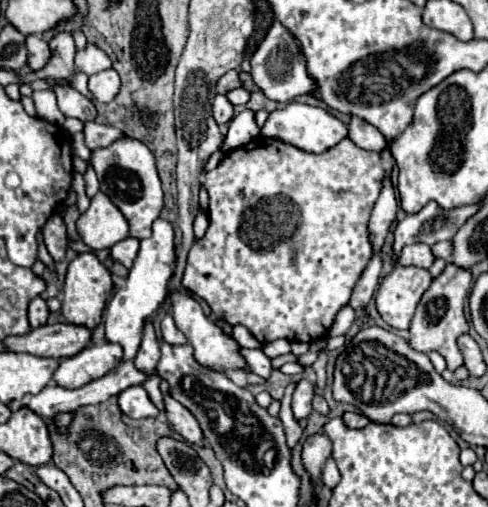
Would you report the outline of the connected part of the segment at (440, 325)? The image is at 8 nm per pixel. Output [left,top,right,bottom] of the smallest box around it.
[410,262,472,372]

